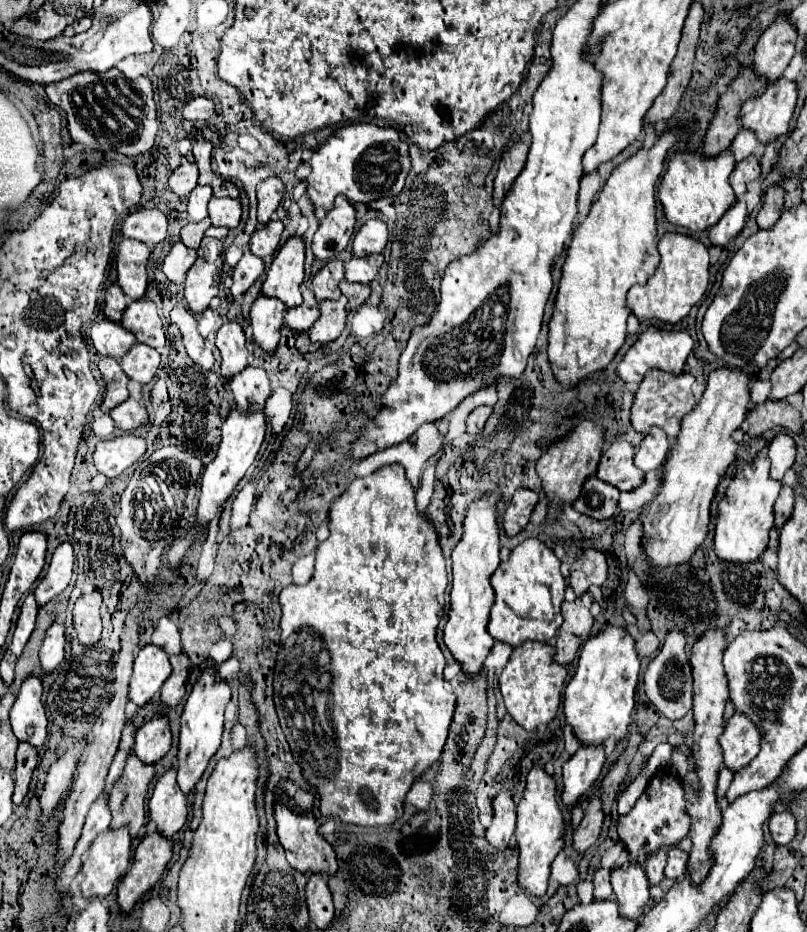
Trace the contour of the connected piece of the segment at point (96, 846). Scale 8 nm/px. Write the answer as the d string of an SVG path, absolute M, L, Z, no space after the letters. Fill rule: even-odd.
M108 828L102 834L98 834L98 838L94 838L84 864L82 864L82 872L84 872L84 880L80 884L84 898L104 898L114 890L114 884L124 876L124 872L128 870L130 864L130 834L124 828Z

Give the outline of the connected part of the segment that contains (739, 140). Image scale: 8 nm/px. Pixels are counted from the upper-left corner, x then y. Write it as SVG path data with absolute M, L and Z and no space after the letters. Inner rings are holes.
M740 130L738 132L738 136L732 140L732 144L730 144L730 154L736 158L736 162L740 162L740 160L744 160L746 156L750 156L756 148L764 148L758 140L756 140L756 136L754 136L754 132L750 132L750 130Z

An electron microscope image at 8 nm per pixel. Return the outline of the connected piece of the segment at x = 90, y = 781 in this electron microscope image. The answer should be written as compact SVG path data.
M114 672L114 686L112 686L112 694L110 694L110 702L108 706L100 712L100 716L96 718L94 726L92 726L92 734L94 734L94 740L86 746L86 752L82 756L82 762L88 764L88 766L78 766L78 776L76 780L72 782L72 792L68 796L68 800L64 802L64 808L62 808L62 816L60 816L60 826L56 830L58 834L58 850L64 854L64 862L70 858L70 850L74 850L78 838L80 838L80 830L84 826L84 818L88 814L88 808L90 804L98 798L98 794L102 792L104 788L104 780L106 780L106 774L108 774L108 768L110 768L110 762L114 760L114 754L118 750L118 742L120 742L120 730L124 728L124 722L126 722L126 716L124 716L124 706L128 702L128 686L124 688L122 692L122 686L118 684L118 678L116 678L116 672Z

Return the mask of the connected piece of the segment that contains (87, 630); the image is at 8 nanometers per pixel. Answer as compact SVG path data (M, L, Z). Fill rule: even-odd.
M88 594L80 596L74 604L72 624L76 628L76 636L84 646L92 646L100 640L102 632L102 614L100 610L88 610Z

